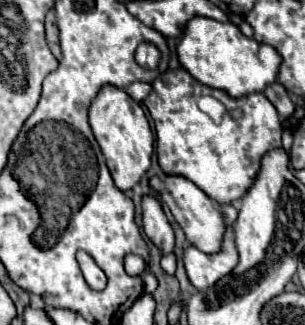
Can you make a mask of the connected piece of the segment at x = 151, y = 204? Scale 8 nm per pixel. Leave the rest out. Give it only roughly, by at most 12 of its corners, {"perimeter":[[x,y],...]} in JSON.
{"perimeter":[[143,196],[143,232],[161,254],[173,250],[173,228],[161,202]]}

